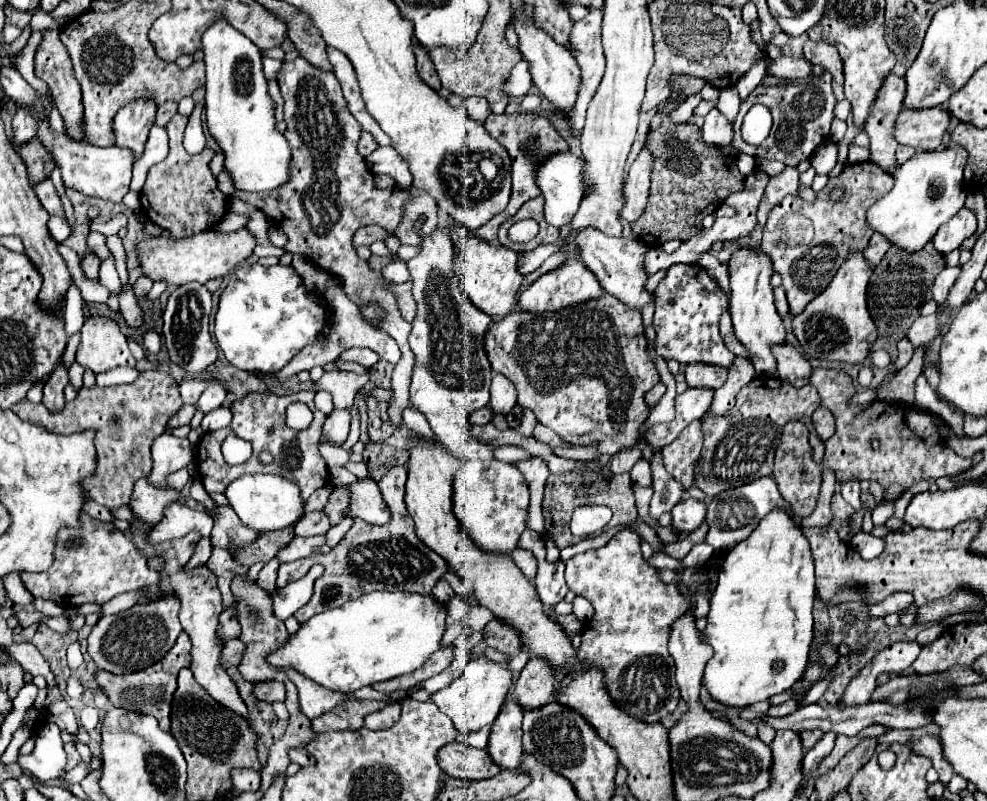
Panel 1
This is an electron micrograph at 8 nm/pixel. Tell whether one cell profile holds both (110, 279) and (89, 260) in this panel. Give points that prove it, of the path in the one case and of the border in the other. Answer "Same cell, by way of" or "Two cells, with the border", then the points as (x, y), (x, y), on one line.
Two cells, with the border (97, 281), (101, 261)

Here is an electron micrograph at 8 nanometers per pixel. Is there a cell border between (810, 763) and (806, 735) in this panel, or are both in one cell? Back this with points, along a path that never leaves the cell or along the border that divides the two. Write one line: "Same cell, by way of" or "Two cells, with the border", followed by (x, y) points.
Two cells, with the border (805, 752), (813, 748), (813, 746), (815, 746), (815, 744), (823, 737), (824, 733)

